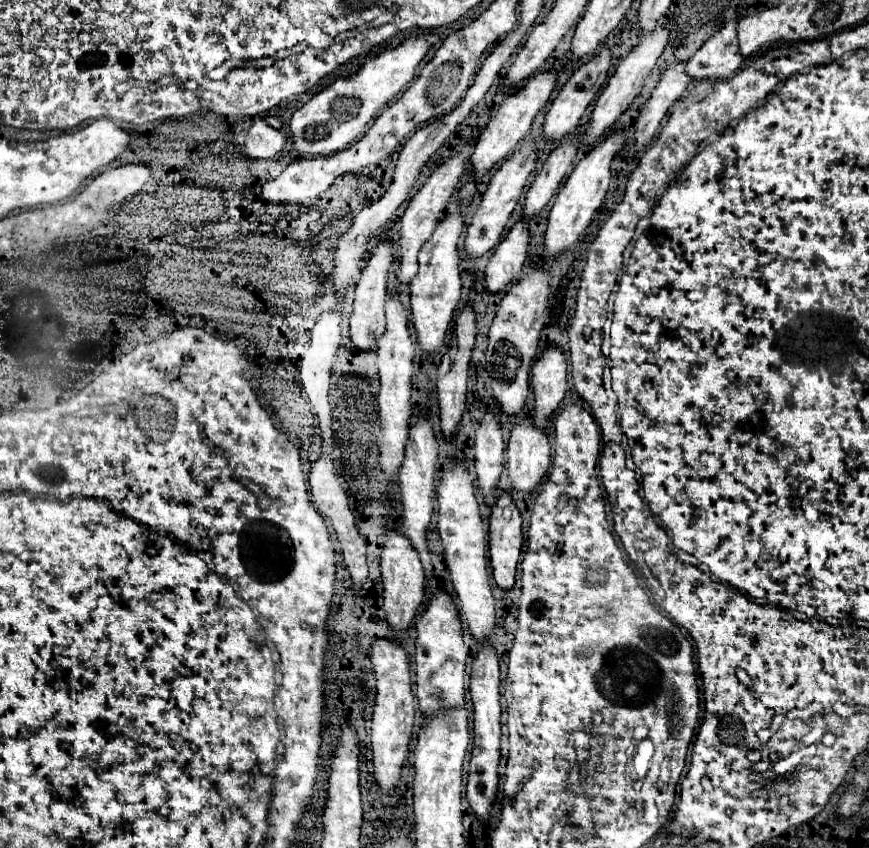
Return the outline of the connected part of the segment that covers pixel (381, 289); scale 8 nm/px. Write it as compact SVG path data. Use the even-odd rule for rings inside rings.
M380 240L378 246L374 246L370 252L368 266L362 270L362 278L356 286L356 296L354 296L354 312L350 316L350 338L354 342L356 352L372 350L386 330L386 316L384 316L386 278L388 278L392 260L394 260L394 250L388 244L384 244L384 240Z

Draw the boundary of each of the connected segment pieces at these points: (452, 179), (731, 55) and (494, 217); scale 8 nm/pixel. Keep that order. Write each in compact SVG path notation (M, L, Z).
M478 138L470 140L470 146L466 146L462 152L454 154L452 158L448 158L430 178L428 182L412 196L406 212L400 218L400 240L398 240L398 252L400 252L400 260L398 260L398 270L396 270L396 282L398 284L410 284L412 278L418 272L418 252L422 250L422 246L426 244L426 240L432 236L432 232L436 230L444 208L448 206L450 196L456 192L458 188L458 180L464 174L464 168L468 164L470 154L474 152L474 142Z
M728 22L686 62L686 74L692 80L724 80L732 78L740 66L740 50L736 50L736 22Z
M526 142L522 144L522 148L510 158L506 160L498 170L496 174L492 176L490 184L488 184L488 190L484 192L482 196L482 202L466 230L466 242L464 242L464 250L466 250L466 256L468 258L480 258L482 254L494 250L500 240L502 240L502 232L504 232L504 226L512 214L512 210L516 208L516 202L522 194L522 188L526 186L526 180L528 176L536 170L536 158L538 158L538 150L536 150L536 144L534 142Z

